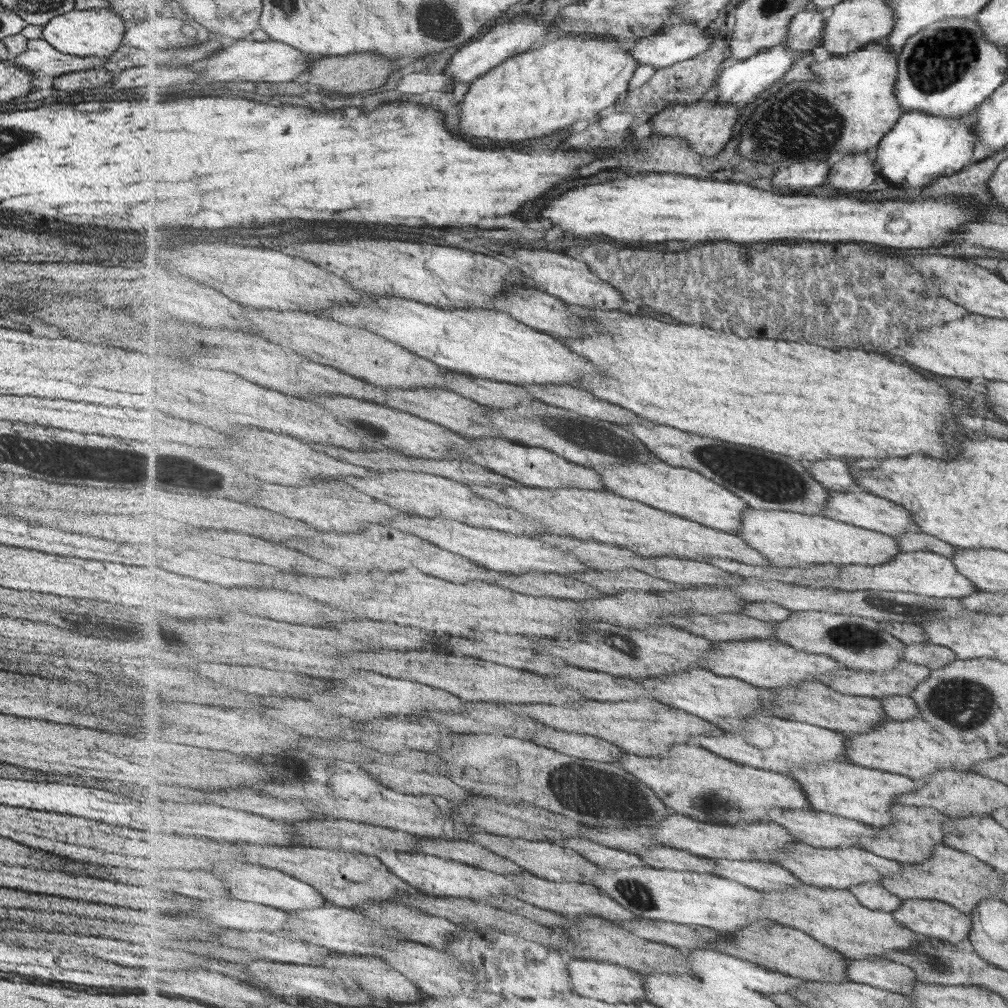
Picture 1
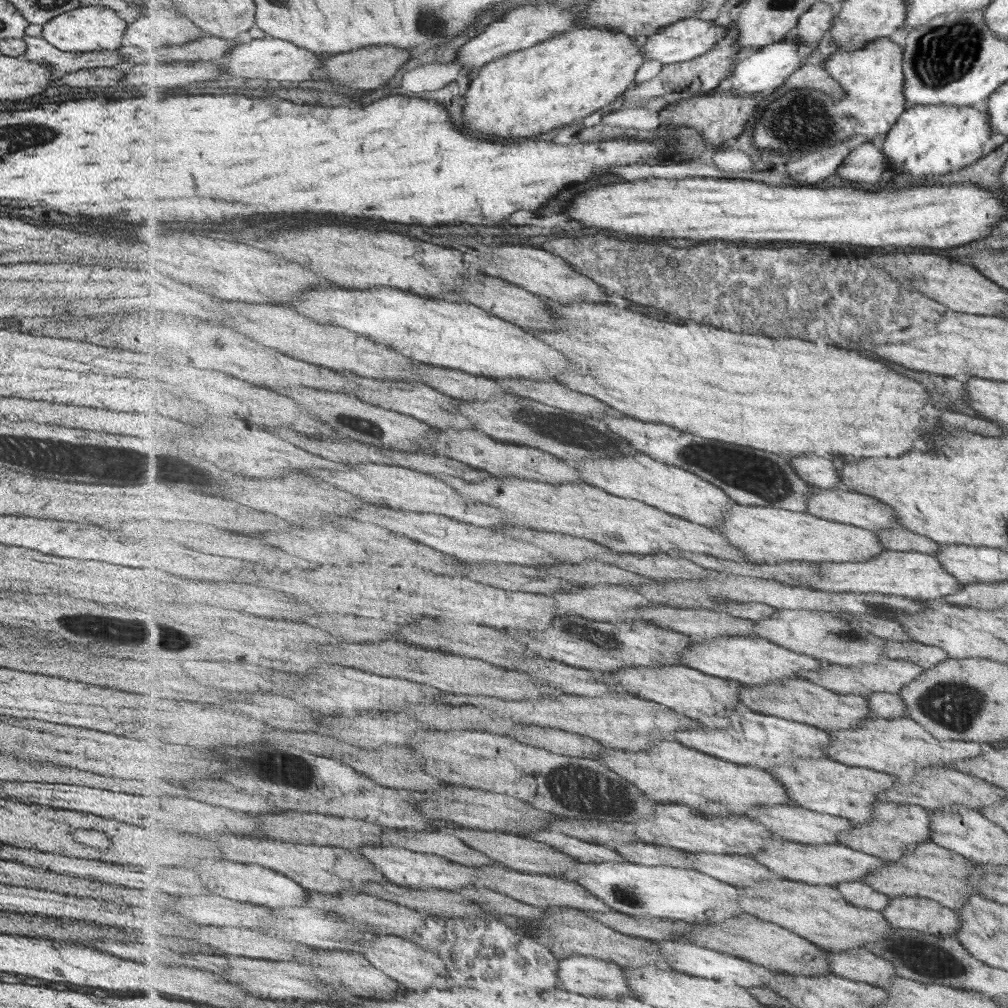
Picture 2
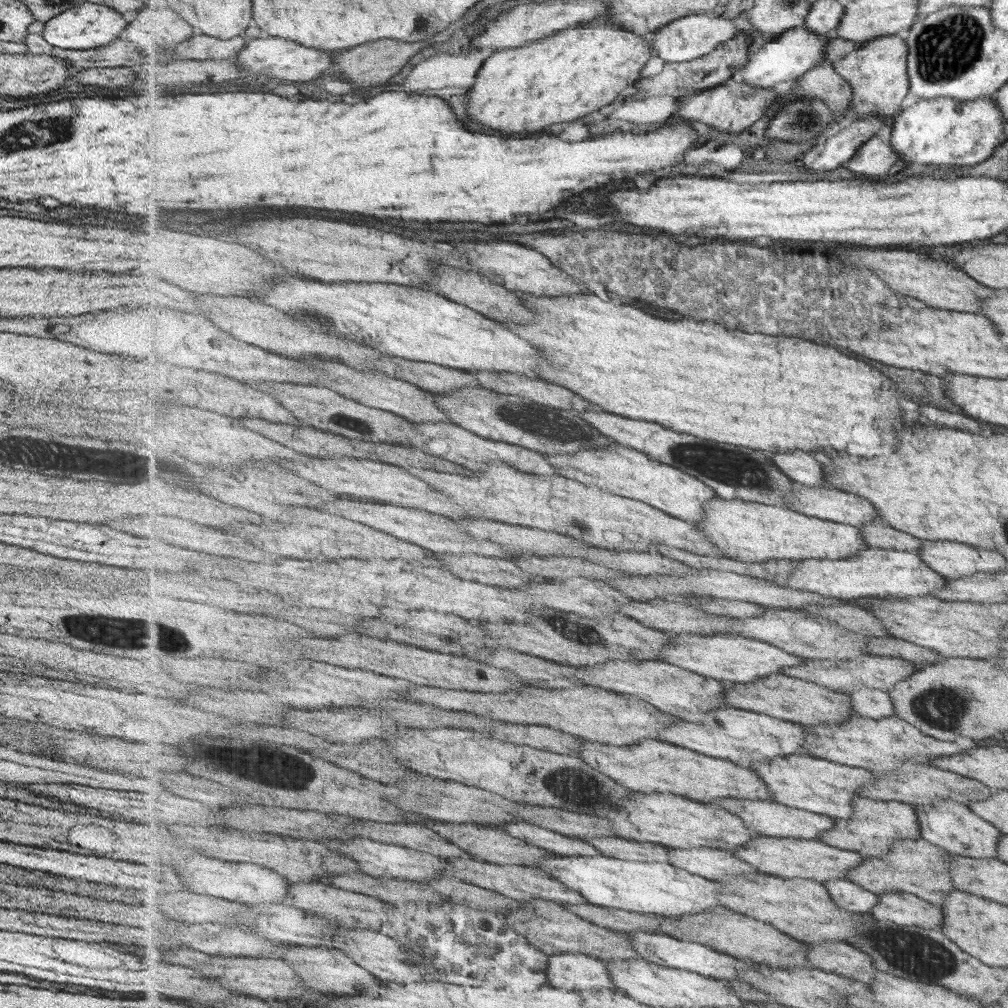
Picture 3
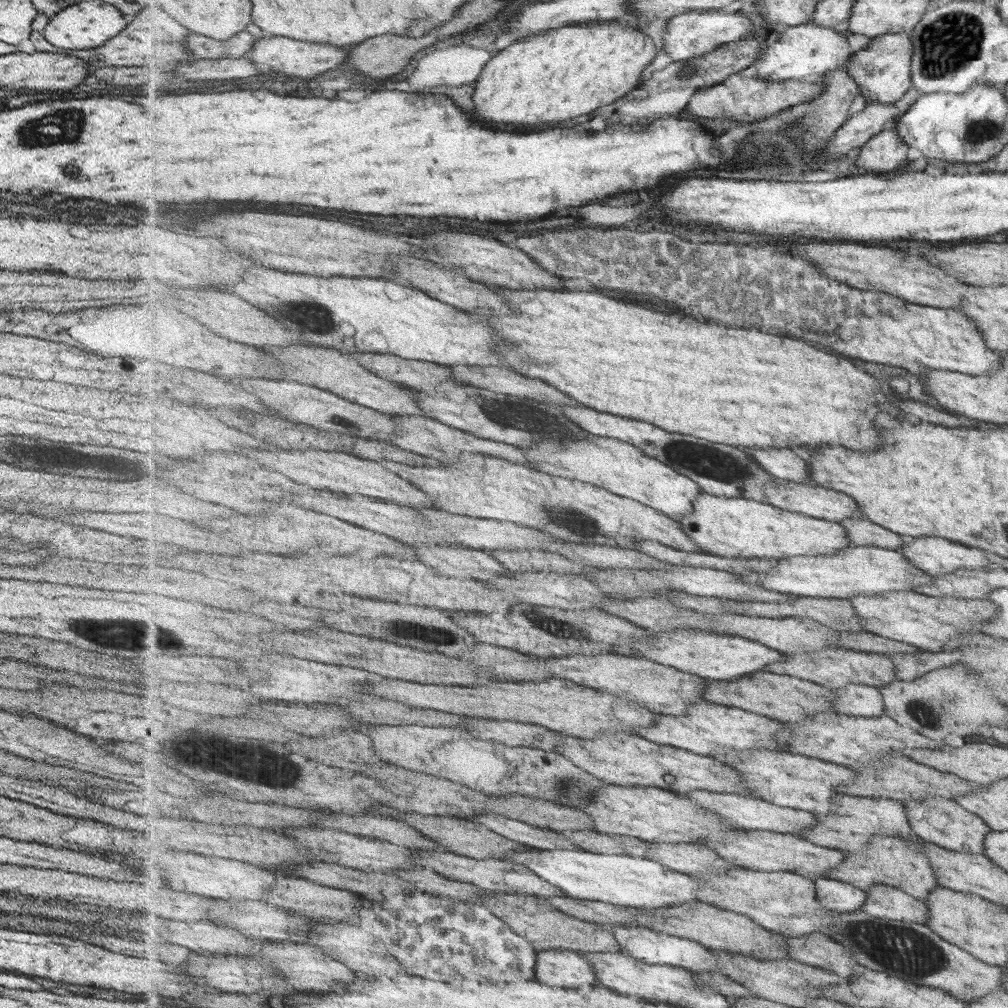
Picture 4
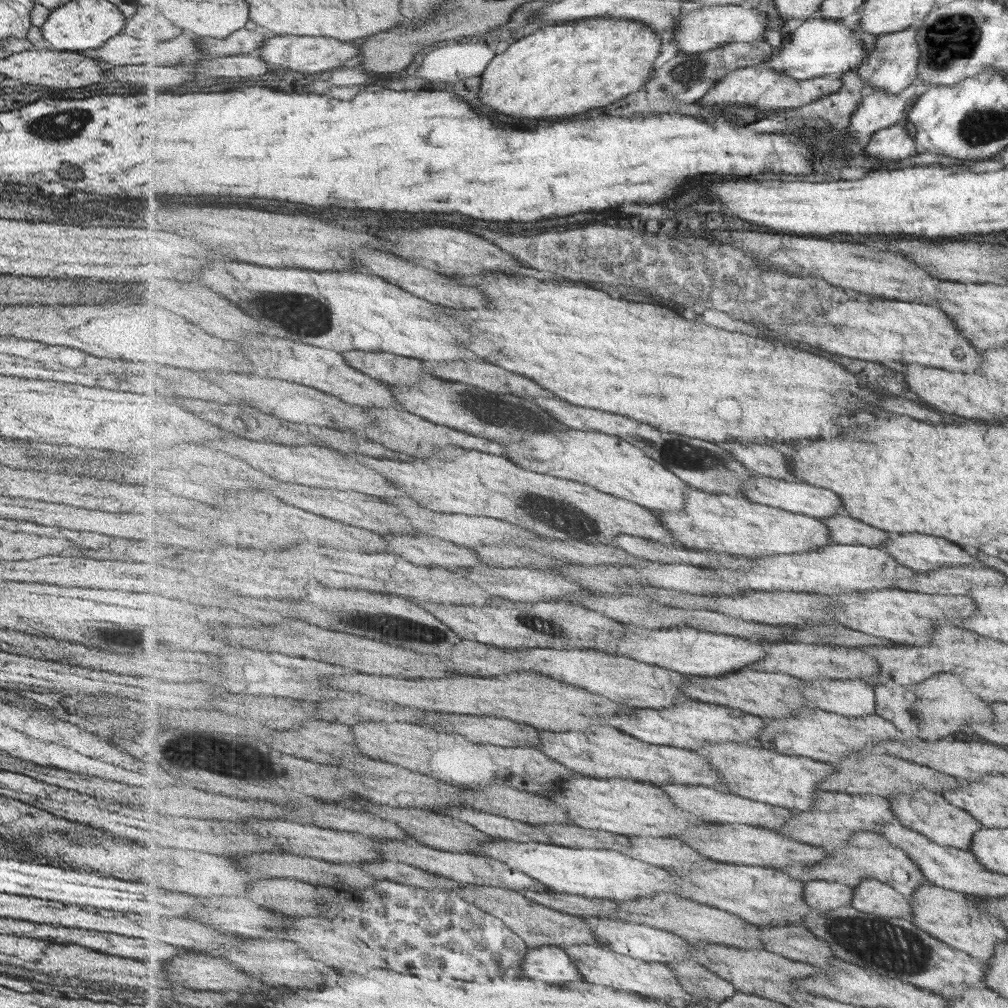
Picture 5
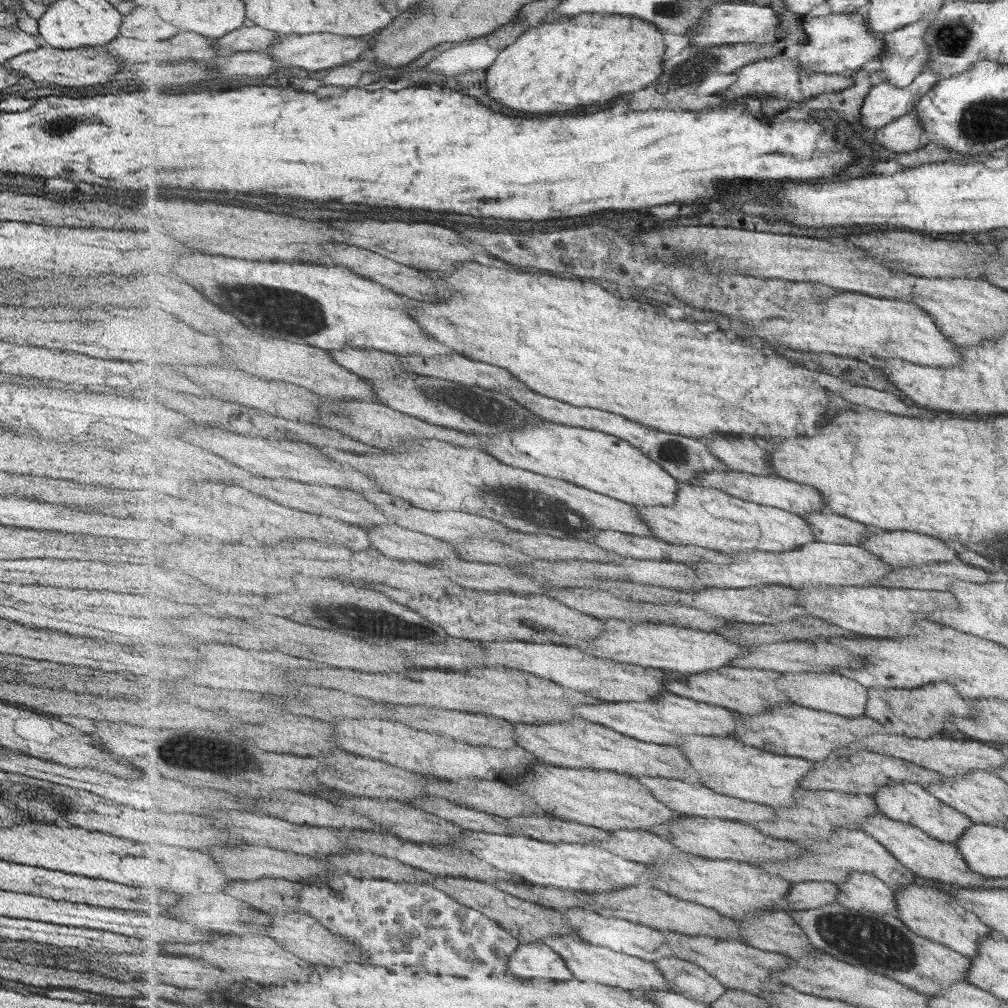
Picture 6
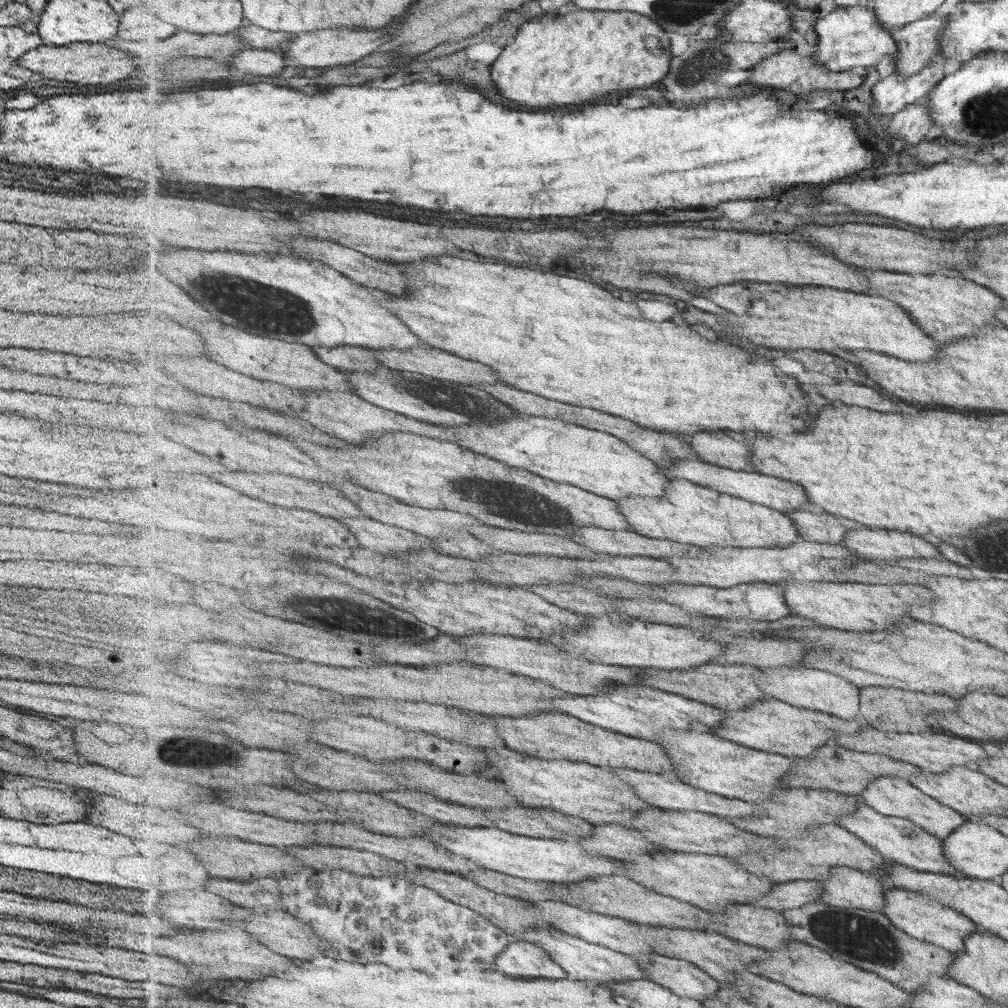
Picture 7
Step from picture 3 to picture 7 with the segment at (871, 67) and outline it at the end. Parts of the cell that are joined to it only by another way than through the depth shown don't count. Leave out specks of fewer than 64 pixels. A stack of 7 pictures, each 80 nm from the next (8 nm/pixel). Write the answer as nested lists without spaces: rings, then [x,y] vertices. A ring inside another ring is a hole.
[[[934,13],[924,20],[893,30],[893,39],[899,47],[895,72],[906,78],[915,77],[936,60],[940,52],[938,41],[947,28],[947,22],[949,14]]]

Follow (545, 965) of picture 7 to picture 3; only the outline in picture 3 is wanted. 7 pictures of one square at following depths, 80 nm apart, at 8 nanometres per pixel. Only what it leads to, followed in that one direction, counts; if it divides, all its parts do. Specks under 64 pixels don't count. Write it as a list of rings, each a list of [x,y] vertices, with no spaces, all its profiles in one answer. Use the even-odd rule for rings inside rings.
[[[567,952],[561,954],[551,954],[547,964],[546,974],[549,974],[549,982],[555,988],[565,988],[565,990],[583,990],[583,988],[599,988],[600,990],[617,990],[613,986],[614,980],[610,970],[605,966],[603,959],[597,959],[579,952]]]

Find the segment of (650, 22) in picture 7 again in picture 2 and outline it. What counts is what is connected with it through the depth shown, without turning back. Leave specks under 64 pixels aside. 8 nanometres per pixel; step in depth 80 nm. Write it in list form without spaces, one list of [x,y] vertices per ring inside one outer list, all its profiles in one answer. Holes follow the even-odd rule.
[[[573,29],[551,37],[531,48],[514,51],[487,64],[469,84],[464,96],[463,116],[465,124],[487,136],[535,136],[551,132],[553,128],[569,126],[581,118],[591,116],[597,110],[614,107],[627,88],[636,82],[637,72],[647,62],[643,46],[635,44],[637,38],[611,30]]]

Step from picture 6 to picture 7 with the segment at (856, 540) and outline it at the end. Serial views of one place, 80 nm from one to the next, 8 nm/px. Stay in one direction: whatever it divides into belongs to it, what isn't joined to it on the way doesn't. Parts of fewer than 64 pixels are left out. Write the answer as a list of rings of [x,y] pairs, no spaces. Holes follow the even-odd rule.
[[[815,508],[792,511],[787,513],[791,520],[795,522],[797,530],[802,538],[800,541],[810,541],[819,543],[843,543],[843,538],[849,532],[847,526],[841,522],[837,524],[830,513],[822,512]]]

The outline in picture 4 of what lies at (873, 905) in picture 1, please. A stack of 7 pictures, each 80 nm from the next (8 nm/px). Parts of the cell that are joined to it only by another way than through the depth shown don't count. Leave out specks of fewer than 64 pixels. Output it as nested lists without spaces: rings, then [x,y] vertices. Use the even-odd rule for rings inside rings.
[[[823,877],[816,879],[818,899],[822,905],[833,911],[853,912],[862,910],[867,902],[868,892],[851,883]]]

